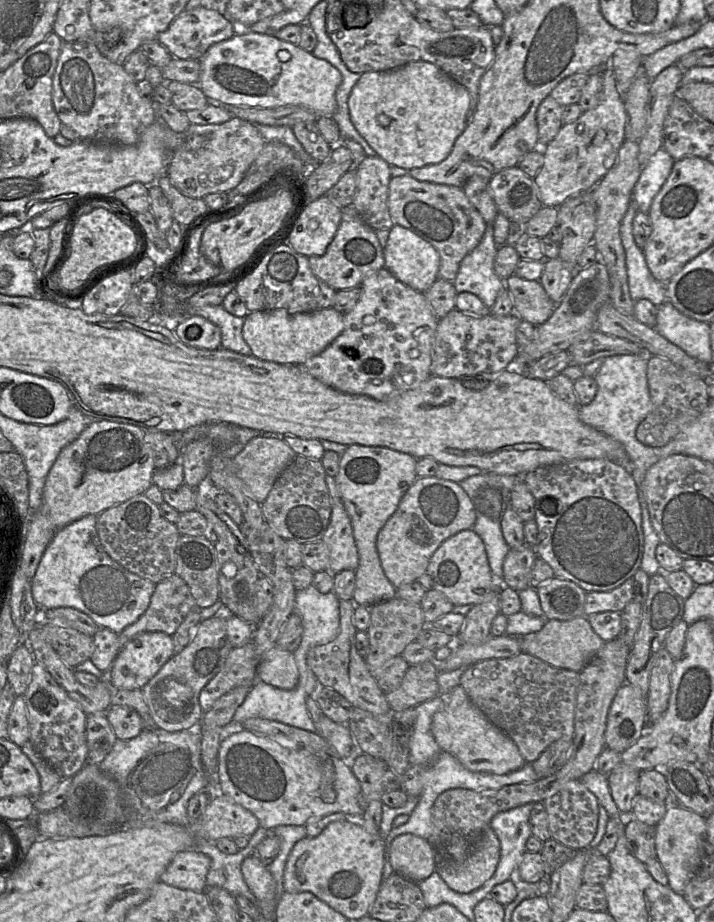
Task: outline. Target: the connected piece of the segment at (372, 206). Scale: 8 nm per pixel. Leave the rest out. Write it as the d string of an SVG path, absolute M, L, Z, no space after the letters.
M366 156L353 169L356 189L351 206L373 230L390 230L394 225L388 209L390 165L379 156Z

